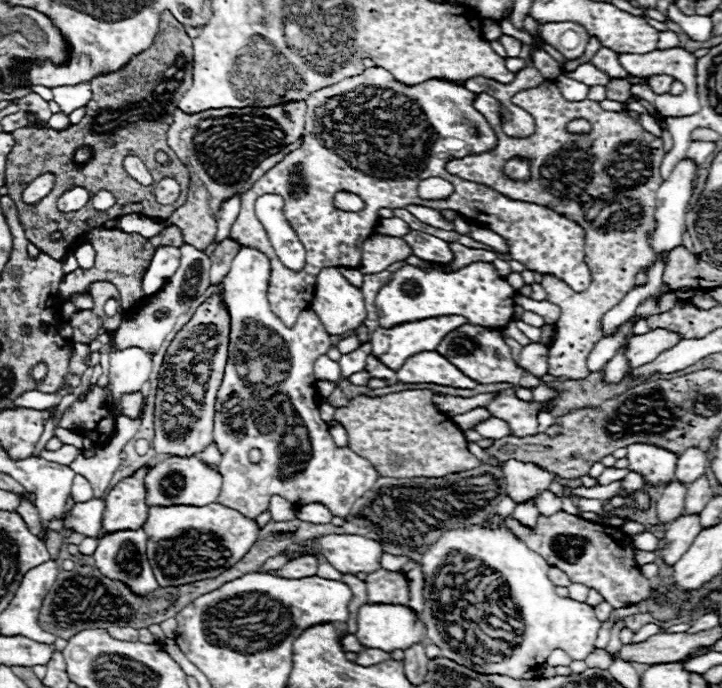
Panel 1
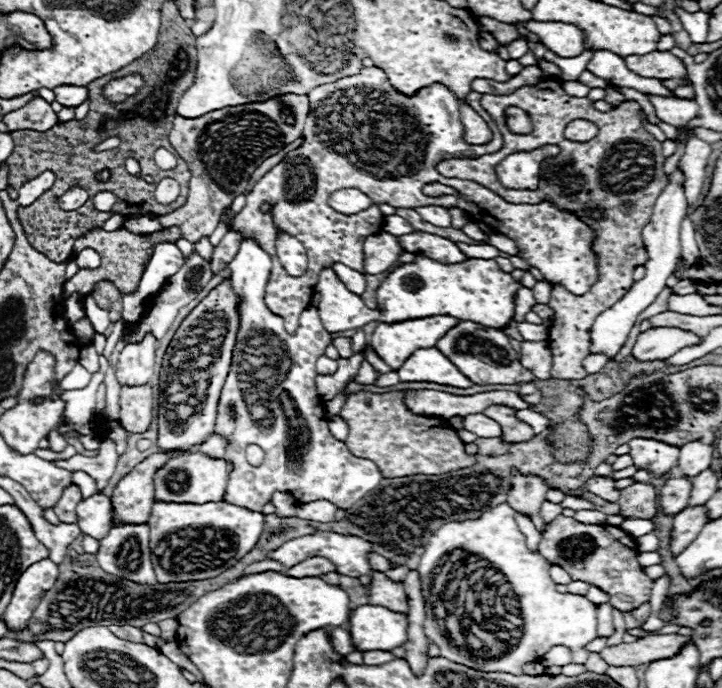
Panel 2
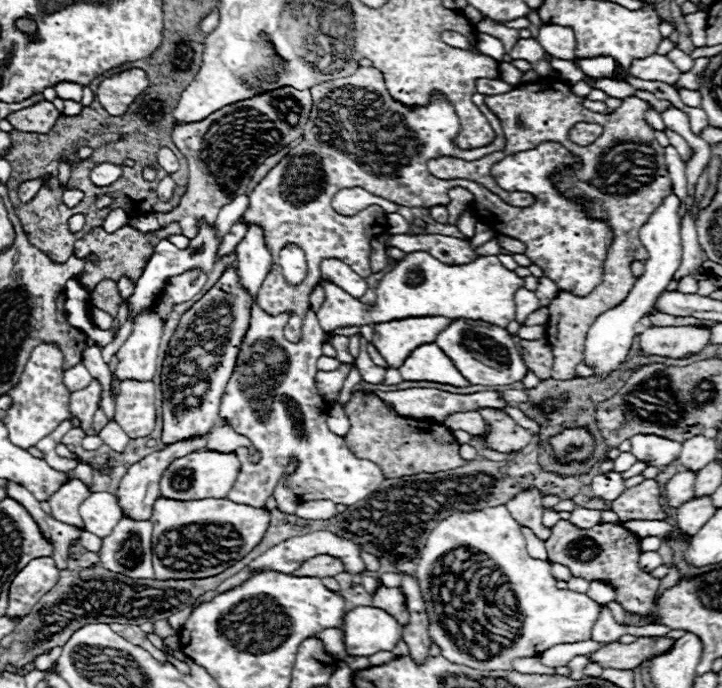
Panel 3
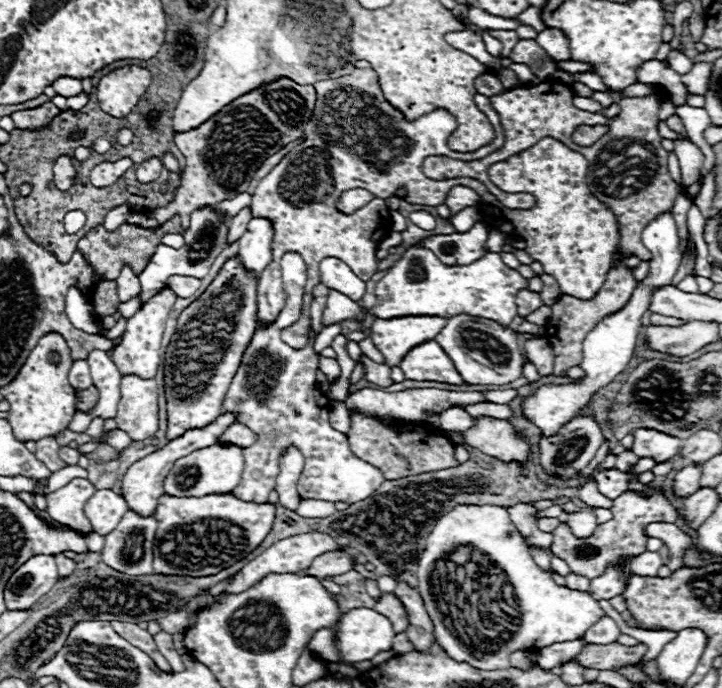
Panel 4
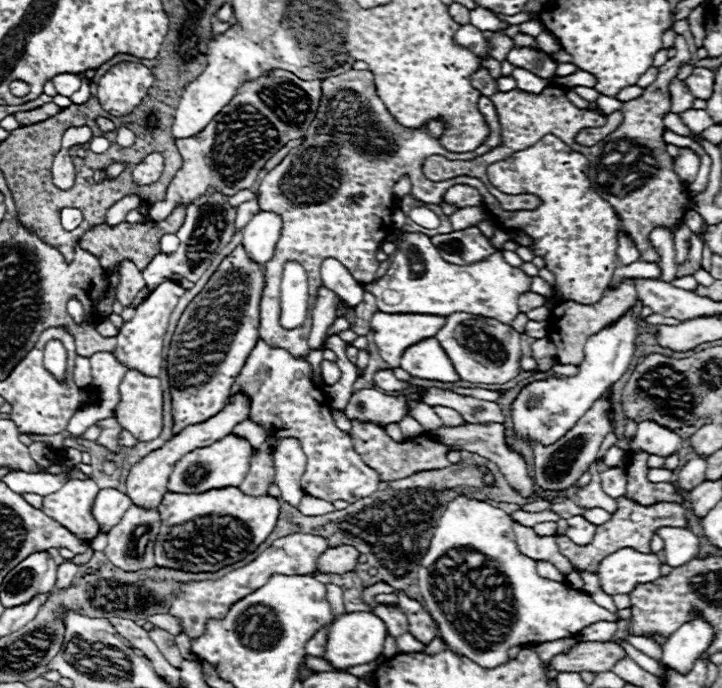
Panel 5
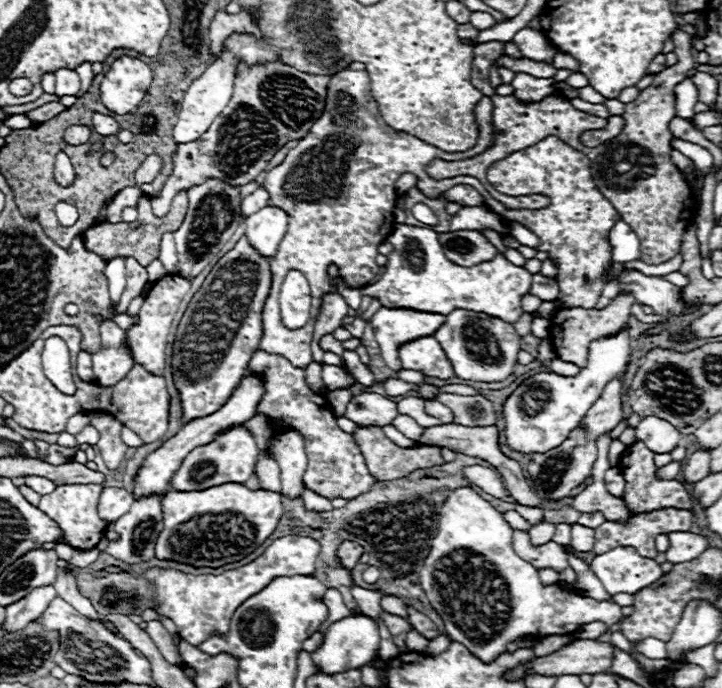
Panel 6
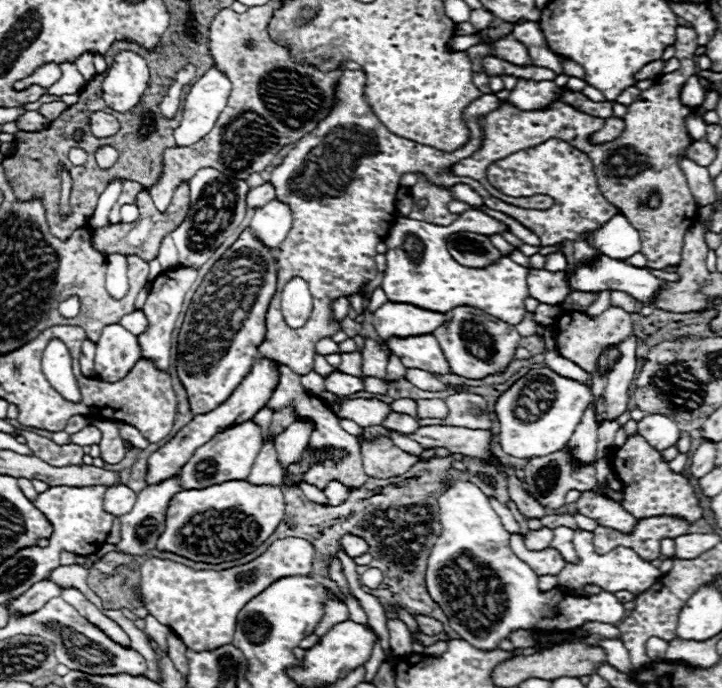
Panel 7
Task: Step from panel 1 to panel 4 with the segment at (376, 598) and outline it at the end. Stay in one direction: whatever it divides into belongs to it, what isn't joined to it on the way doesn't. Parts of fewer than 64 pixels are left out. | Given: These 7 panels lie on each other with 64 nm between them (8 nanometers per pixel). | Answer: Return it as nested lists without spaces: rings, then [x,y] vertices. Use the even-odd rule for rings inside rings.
[[[392,592],[382,594],[376,600],[374,610],[380,610],[380,614],[384,614],[386,618],[390,618],[394,622],[392,626],[394,626],[396,632],[404,632],[408,628],[408,614],[406,614],[402,602],[396,598],[396,594],[392,594]]]

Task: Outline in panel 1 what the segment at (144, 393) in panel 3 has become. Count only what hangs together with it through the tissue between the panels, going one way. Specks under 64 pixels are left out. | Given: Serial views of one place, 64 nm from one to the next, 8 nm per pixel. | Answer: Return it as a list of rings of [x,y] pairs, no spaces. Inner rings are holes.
[[[136,392],[136,394],[124,394],[124,398],[122,398],[124,416],[136,418],[136,416],[140,414],[140,406],[142,406],[142,396],[140,396],[140,392]]]

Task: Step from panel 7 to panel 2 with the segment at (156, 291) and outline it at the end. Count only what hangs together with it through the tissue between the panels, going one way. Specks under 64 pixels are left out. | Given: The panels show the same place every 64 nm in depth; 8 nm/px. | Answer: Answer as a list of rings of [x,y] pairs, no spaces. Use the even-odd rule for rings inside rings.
[[[144,338],[140,344],[128,344],[116,364],[116,380],[120,386],[142,386],[148,384],[154,372],[154,356],[156,356],[156,340]]]

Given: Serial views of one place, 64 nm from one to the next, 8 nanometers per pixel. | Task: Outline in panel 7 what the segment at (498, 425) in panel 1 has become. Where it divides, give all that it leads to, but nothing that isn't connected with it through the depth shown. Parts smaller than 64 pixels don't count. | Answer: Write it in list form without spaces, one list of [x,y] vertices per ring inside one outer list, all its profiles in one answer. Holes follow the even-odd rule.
[[[432,398],[432,400],[416,400],[418,402],[418,416],[420,418],[446,418],[448,408],[442,400]]]

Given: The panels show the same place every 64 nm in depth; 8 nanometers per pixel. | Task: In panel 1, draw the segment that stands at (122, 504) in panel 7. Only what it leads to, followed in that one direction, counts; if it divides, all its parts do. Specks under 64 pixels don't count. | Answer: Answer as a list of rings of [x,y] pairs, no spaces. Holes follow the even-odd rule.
[[[92,498],[88,502],[78,502],[72,506],[70,514],[62,520],[64,528],[72,528],[78,534],[96,538],[100,528],[102,528],[102,510],[104,510],[104,500],[102,498]]]

